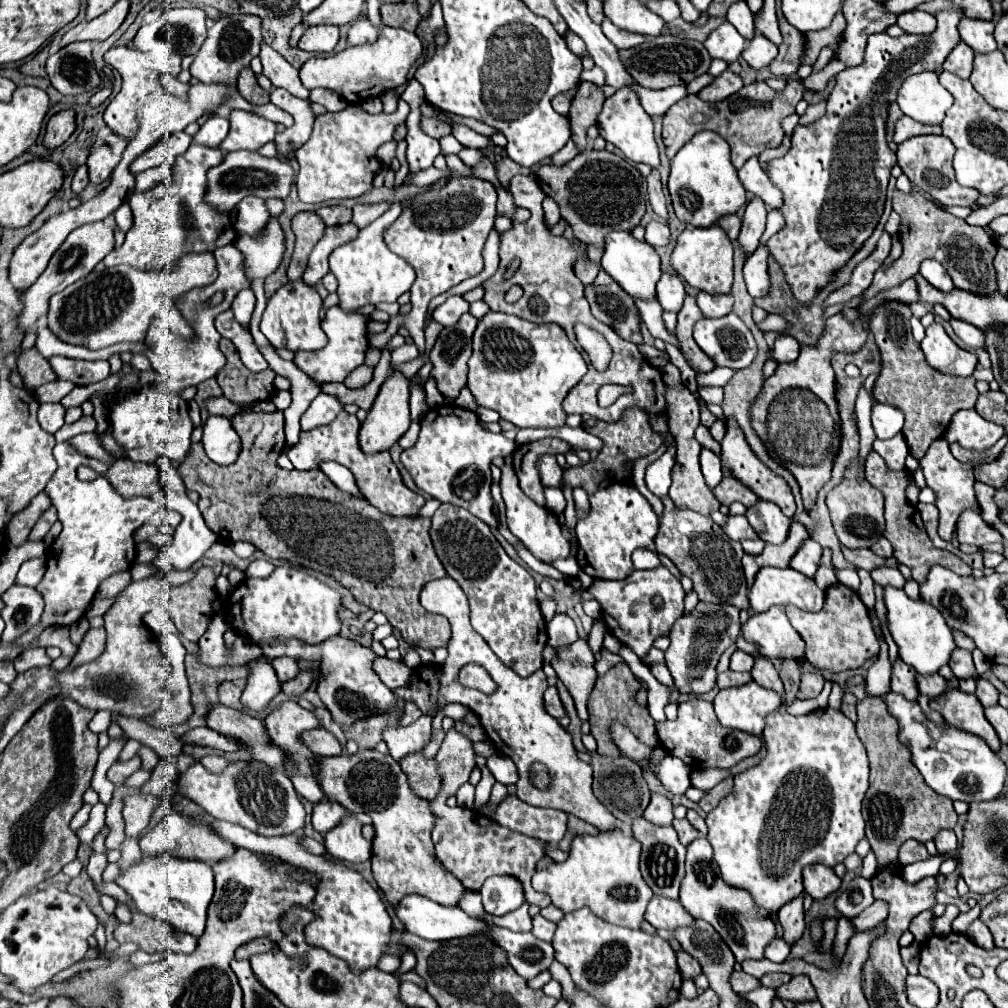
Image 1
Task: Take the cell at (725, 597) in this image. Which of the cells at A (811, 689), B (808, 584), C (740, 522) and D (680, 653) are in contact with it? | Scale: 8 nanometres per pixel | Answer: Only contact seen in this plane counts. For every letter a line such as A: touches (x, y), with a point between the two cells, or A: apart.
A: apart
B: touches (748, 596)
C: touches (728, 535)
D: touches (720, 603)

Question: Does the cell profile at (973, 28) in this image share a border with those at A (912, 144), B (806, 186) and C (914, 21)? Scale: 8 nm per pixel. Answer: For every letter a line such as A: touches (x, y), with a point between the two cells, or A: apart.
A: apart
B: touches (958, 29)
C: apart

